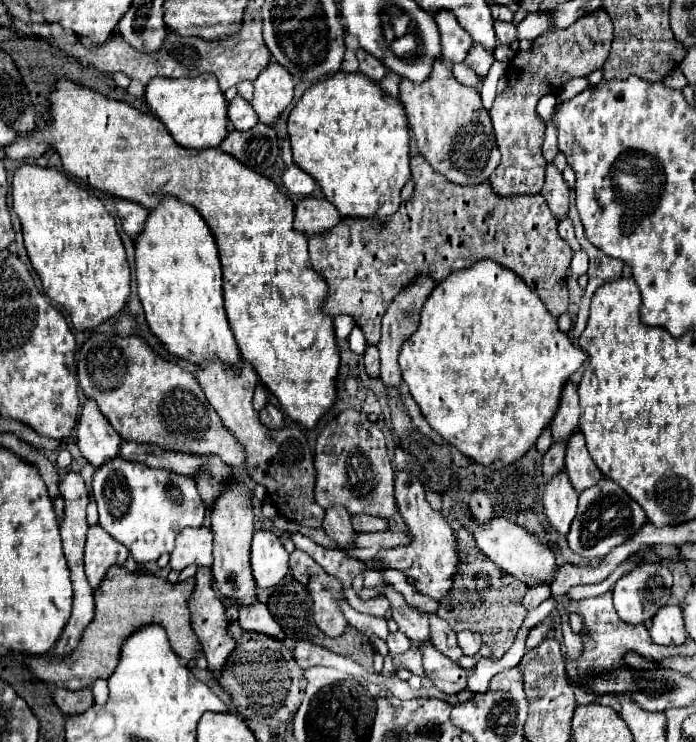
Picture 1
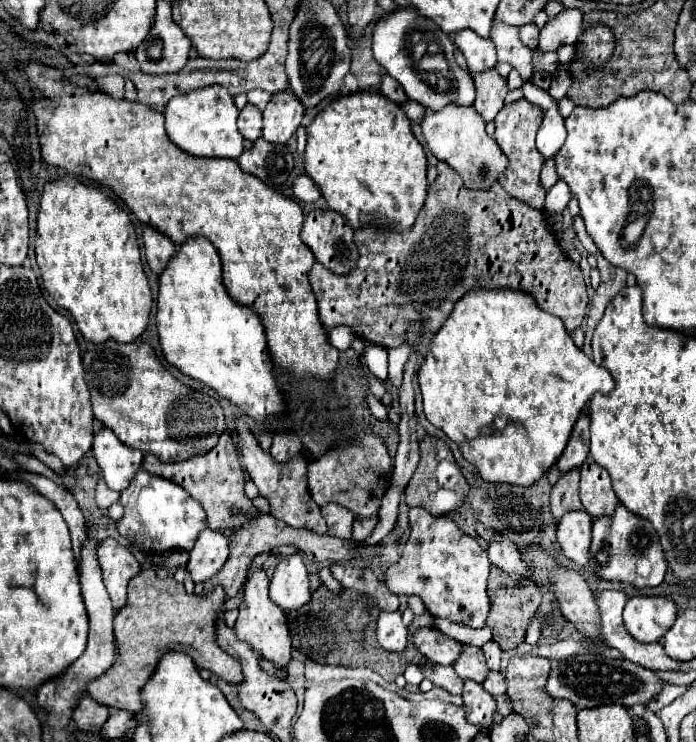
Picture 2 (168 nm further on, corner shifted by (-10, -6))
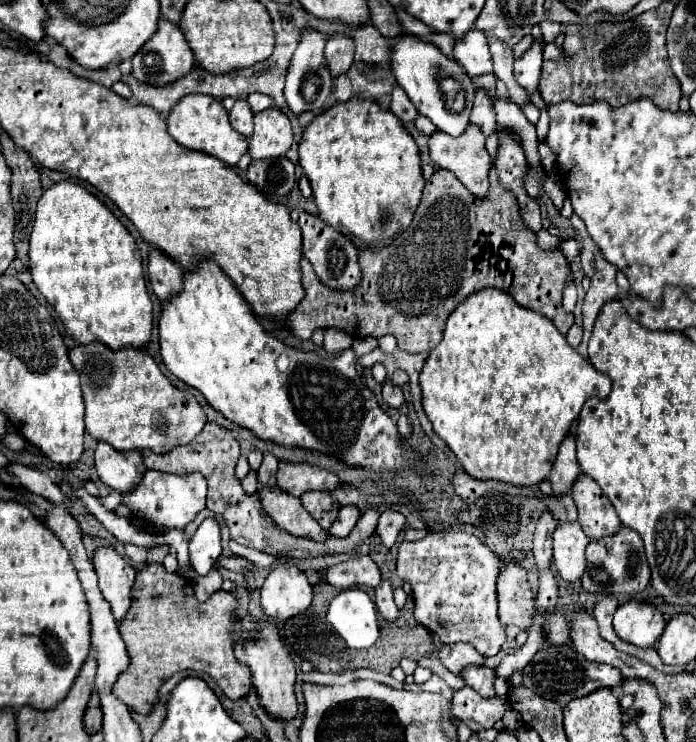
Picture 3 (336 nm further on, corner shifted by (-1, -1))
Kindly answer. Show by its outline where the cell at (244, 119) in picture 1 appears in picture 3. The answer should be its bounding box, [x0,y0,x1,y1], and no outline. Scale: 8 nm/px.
[229,98,253,138]

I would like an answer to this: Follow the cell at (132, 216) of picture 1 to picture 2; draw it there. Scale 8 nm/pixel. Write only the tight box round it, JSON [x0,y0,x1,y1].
[142,227,176,275]

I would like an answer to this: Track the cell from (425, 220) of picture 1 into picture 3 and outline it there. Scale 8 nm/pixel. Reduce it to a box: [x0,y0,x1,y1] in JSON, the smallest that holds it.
[287,168,573,352]

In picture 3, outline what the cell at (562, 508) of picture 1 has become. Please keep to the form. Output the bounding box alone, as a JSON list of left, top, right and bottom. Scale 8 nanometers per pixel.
[553,522,589,582]

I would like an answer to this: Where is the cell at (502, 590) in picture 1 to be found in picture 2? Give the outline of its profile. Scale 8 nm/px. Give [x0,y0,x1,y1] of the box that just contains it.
[486,565,542,649]

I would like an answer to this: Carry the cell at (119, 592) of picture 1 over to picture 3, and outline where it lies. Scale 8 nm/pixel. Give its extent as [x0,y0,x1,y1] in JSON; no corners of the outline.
[113,564,251,714]

